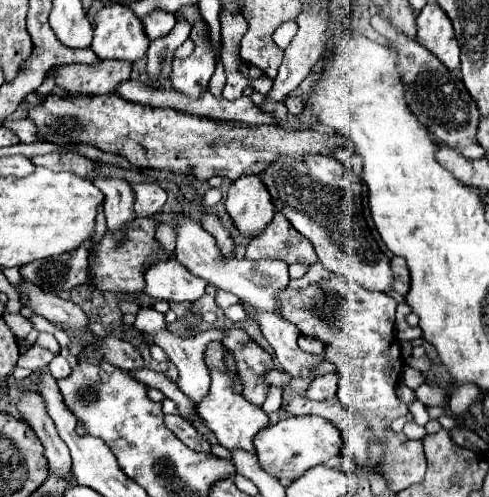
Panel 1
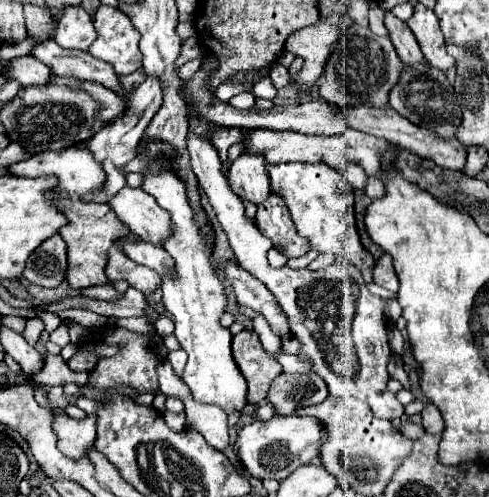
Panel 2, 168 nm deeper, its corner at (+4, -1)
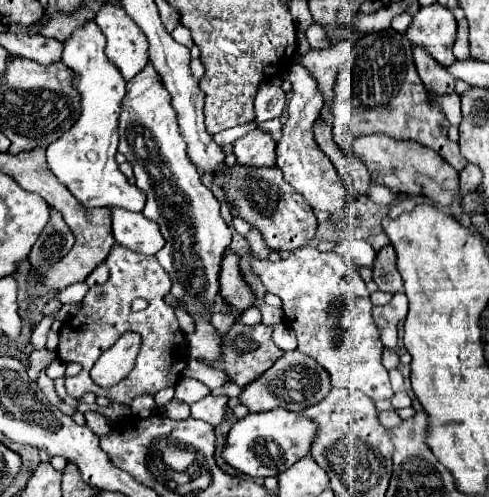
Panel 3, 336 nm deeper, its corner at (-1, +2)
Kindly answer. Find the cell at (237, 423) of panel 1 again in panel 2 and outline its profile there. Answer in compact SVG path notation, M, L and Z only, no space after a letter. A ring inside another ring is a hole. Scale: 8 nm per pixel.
M141 138L137 146L137 156L143 158L147 164L161 162L157 174L143 174L141 188L155 196L157 204L169 212L173 224L173 234L165 240L163 248L175 260L175 278L165 276L161 290L165 310L175 322L175 336L181 342L181 348L189 354L183 380L191 388L197 402L217 404L227 410L229 426L233 426L239 422L241 410L247 402L247 382L231 356L231 332L229 328L223 328L219 324L227 306L227 296L223 280L219 278L213 262L215 234L203 234L201 224L195 220L195 208L189 202L187 184L179 178L179 174L175 174L173 168L173 162L177 158L173 146L167 146L165 142L155 138Z

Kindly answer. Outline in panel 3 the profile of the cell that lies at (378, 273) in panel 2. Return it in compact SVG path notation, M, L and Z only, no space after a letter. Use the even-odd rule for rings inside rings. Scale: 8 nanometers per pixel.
M386 245L378 251L376 263L374 263L374 283L378 285L380 291L388 291L388 293L402 291L402 277L396 269L396 255L392 245Z

